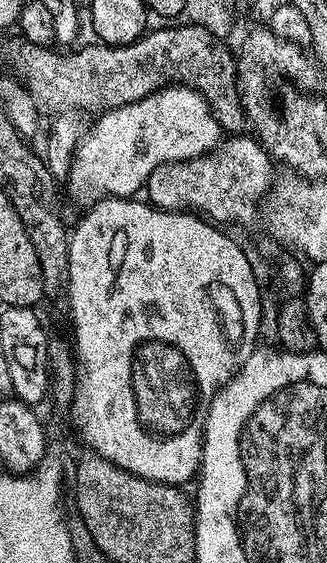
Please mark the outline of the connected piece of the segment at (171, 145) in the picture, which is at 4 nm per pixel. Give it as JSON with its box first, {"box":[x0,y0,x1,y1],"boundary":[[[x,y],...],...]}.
{"box":[70,85,222,197],"boundary":[[[169,85],[156,93],[146,95],[146,99],[138,99],[129,105],[117,109],[109,109],[95,118],[92,130],[85,132],[76,146],[70,170],[70,182],[80,193],[96,193],[100,197],[126,197],[145,188],[150,175],[159,165],[167,165],[169,161],[189,161],[211,153],[222,140],[220,124],[214,119],[206,99],[201,93],[189,89],[187,85]]]}

